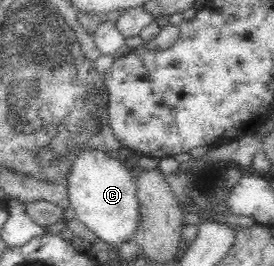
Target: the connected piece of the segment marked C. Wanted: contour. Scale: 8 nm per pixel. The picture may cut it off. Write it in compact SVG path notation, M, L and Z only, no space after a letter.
M100 149L81 150L75 159L66 183L69 206L74 208L75 218L93 232L96 240L104 242L111 250L118 250L125 242L133 241L133 236L139 231L140 203L134 183L135 173L127 171L126 166L117 160L113 153L100 151Z

